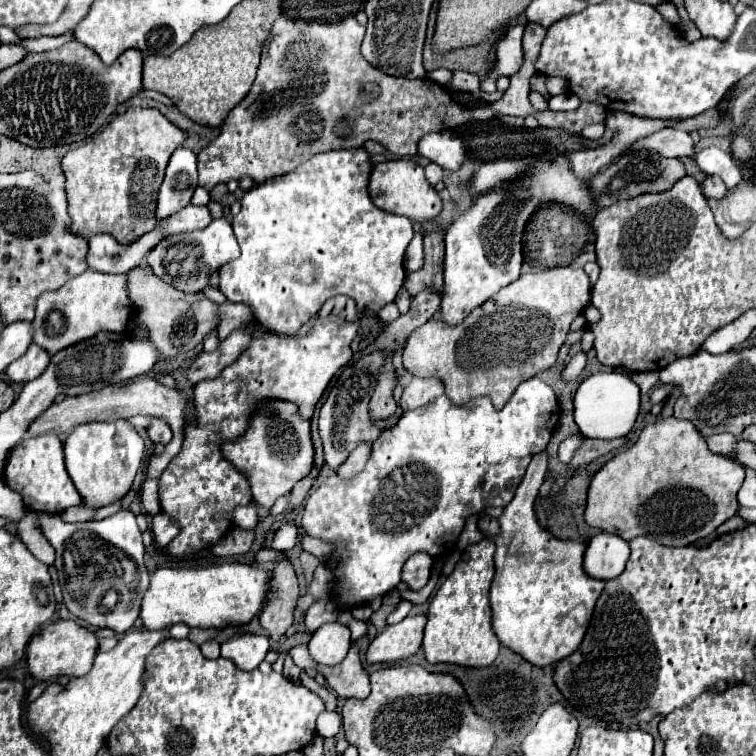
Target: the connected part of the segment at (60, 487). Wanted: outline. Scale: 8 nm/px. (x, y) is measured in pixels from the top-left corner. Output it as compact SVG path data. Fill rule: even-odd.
M44 434L36 438L22 440L8 456L4 466L4 482L22 494L24 506L32 512L46 512L46 514L62 514L70 506L82 504L82 496L74 488L66 466L64 466L64 452L62 442L56 434Z

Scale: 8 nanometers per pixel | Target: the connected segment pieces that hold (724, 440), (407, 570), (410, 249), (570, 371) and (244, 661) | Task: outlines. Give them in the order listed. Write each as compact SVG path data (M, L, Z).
M714 434L714 436L708 436L706 442L708 442L708 448L716 454L724 454L732 460L736 460L736 442L740 440L740 436L734 436L734 434Z
M414 554L408 558L402 570L402 580L410 586L410 590L420 590L426 586L430 578L430 568L432 568L432 556L430 554Z
M415 231L406 249L406 270L416 270L424 264L423 234Z
M578 352L570 358L570 362L566 364L566 368L562 370L562 380L576 380L580 376L580 372L584 370L584 364L586 364L586 354L584 352Z
M240 634L234 638L228 638L222 644L222 656L232 660L238 670L254 670L264 660L266 652L270 648L268 636L260 634Z

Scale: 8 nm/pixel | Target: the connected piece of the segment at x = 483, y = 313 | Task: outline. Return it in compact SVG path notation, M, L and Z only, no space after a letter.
M556 266L522 274L474 308L460 324L450 326L432 318L418 326L402 352L404 368L420 378L440 378L452 404L488 396L496 408L502 408L524 380L556 362L570 322L588 302L590 282L582 268Z

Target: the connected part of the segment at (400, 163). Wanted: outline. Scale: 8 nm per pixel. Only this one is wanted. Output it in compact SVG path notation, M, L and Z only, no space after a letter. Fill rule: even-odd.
M408 158L374 164L370 182L368 182L368 194L378 208L388 210L392 214L408 216L410 220L416 220L416 222L430 220L442 210L442 200L440 200L438 192L424 178L424 168Z

